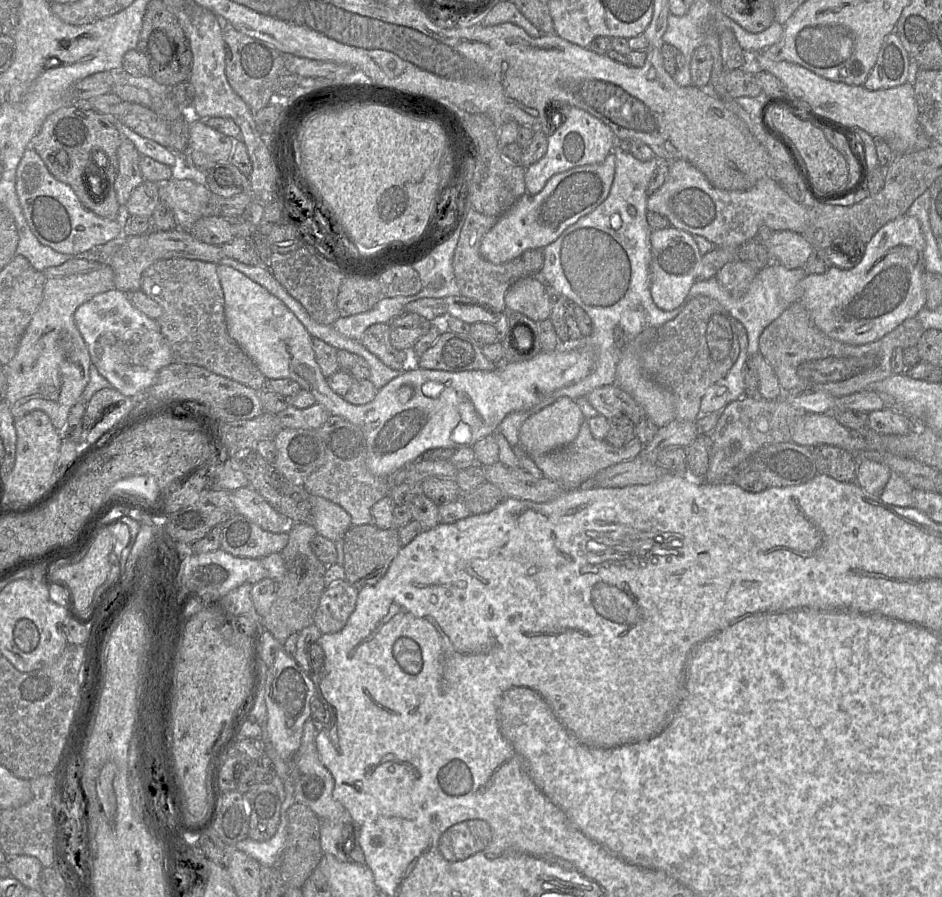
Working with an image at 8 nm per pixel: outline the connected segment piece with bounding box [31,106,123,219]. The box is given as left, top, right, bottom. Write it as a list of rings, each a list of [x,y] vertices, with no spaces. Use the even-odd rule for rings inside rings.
[[[64,106],[53,112],[44,121],[41,129],[35,136],[31,147],[39,154],[49,172],[59,181],[69,185],[84,207],[94,212],[96,215],[116,219],[123,216],[123,208],[116,198],[114,182],[118,173],[118,148],[123,140],[123,136],[118,129],[101,114],[94,109],[83,109],[76,106]],[[96,150],[106,154],[104,160],[104,170],[101,174],[107,185],[107,189],[99,195],[99,202],[94,202],[93,192],[85,184],[85,176],[90,168],[95,171],[92,165],[92,153]]]

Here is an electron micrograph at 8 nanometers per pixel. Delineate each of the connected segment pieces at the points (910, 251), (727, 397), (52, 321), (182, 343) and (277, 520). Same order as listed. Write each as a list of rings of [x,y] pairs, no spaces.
[[[902,215],[882,226],[865,245],[865,251],[851,269],[831,266],[822,274],[806,274],[800,282],[800,301],[814,325],[828,337],[846,344],[861,345],[879,340],[925,307],[925,239],[917,218]]]
[[[740,348],[736,362],[726,376],[711,385],[702,397],[701,415],[723,410],[731,402],[745,396],[744,366],[748,359],[747,348]]]
[[[107,265],[84,274],[47,278],[39,308],[23,334],[15,356],[4,366],[5,400],[14,419],[41,410],[49,416],[58,431],[64,429],[71,408],[89,382],[92,364],[87,345],[76,326],[74,313],[95,295],[114,288],[114,273]]]
[[[158,260],[142,273],[140,290],[163,309],[157,322],[170,345],[174,362],[201,366],[261,391],[266,377],[228,333],[217,267],[215,262],[201,260]]]
[[[250,486],[230,492],[236,512],[245,516],[265,531],[272,533],[288,532],[289,524],[294,523],[275,510]]]

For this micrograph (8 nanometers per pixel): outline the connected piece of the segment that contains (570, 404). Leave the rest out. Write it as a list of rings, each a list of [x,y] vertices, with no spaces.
[[[568,397],[559,398],[522,423],[519,429],[519,445],[531,458],[551,453],[573,442],[584,420],[586,418],[575,400]]]

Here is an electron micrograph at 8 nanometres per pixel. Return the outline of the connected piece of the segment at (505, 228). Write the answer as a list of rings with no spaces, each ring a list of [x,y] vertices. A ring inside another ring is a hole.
[[[609,153],[600,164],[584,165],[553,175],[535,195],[525,193],[484,235],[481,256],[493,264],[510,262],[529,249],[544,248],[565,229],[593,211],[609,195],[615,175],[616,157]]]

